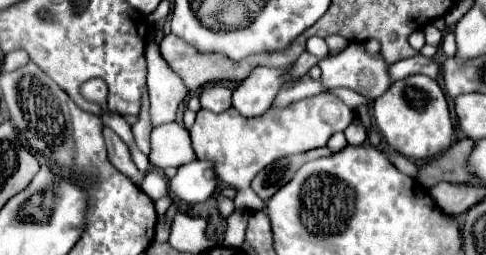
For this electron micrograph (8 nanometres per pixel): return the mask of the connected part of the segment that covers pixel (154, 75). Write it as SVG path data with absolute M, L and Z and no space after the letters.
M153 30L145 47L145 59L149 67L149 75L147 75L149 101L151 101L149 117L151 117L151 125L157 127L161 123L175 121L177 107L189 91L185 89L177 73L171 71L169 63L165 63L165 59L161 57Z

